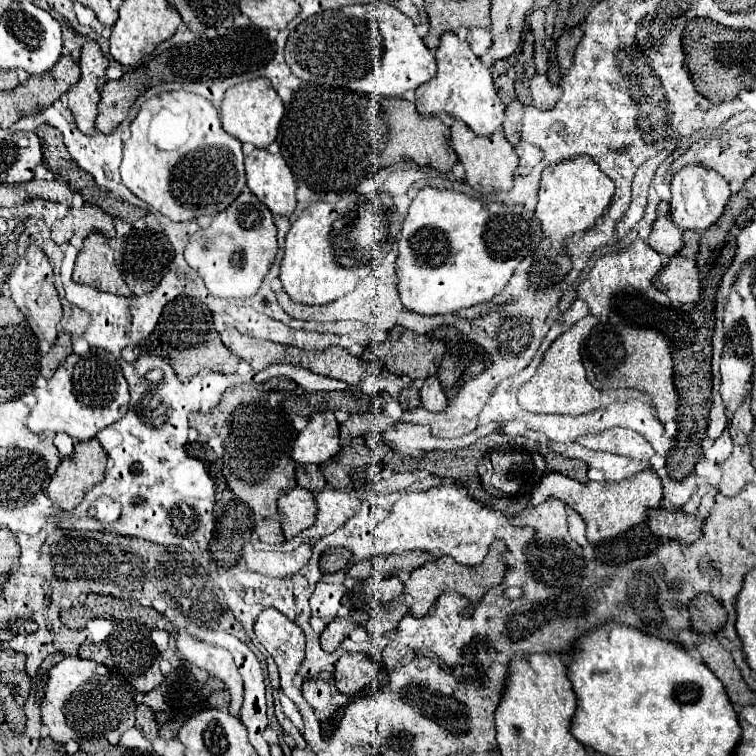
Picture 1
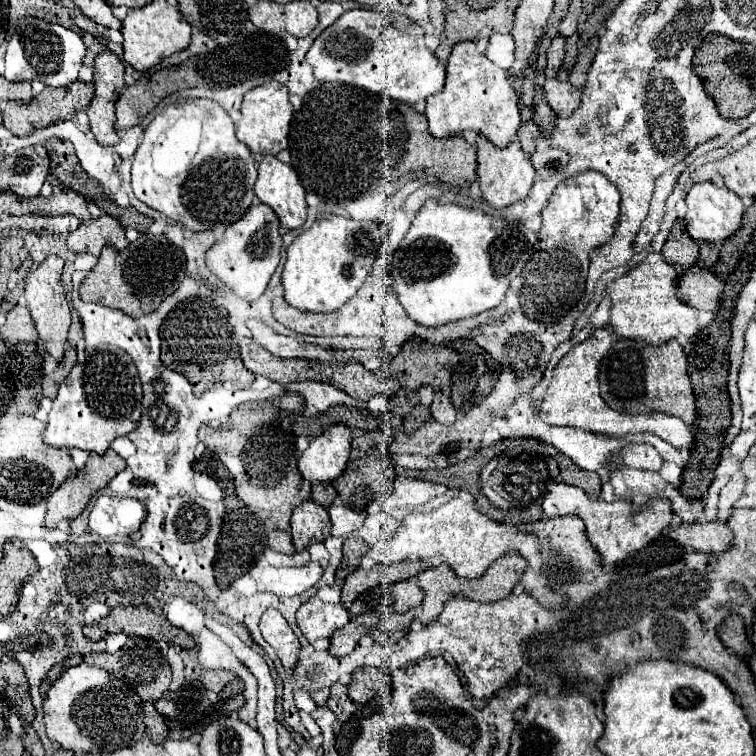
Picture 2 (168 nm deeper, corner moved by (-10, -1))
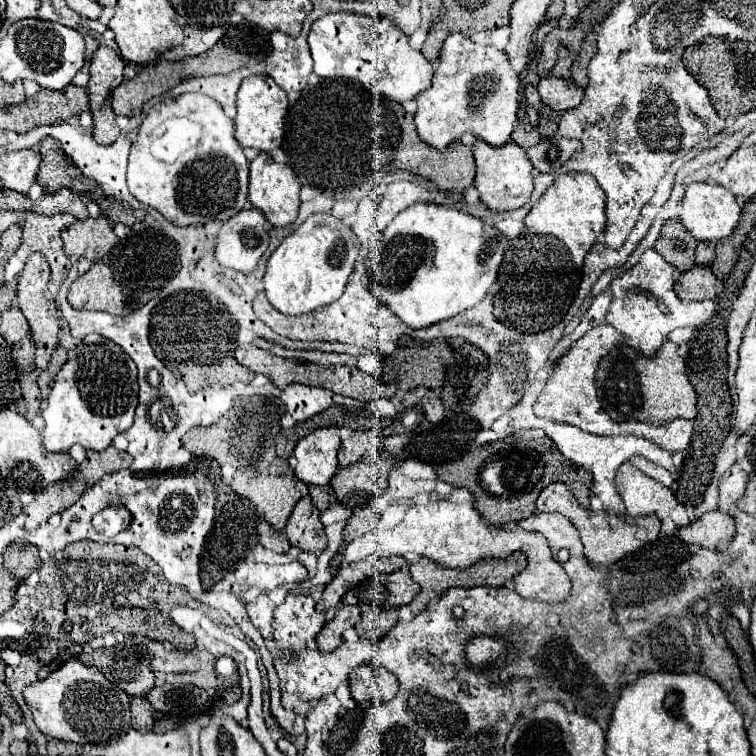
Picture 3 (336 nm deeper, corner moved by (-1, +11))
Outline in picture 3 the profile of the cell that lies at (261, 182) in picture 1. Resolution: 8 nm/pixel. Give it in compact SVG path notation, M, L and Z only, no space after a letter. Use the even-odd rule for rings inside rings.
M260 152L252 162L250 162L250 202L254 208L262 210L266 220L272 222L272 226L288 226L296 220L298 216L298 206L300 206L300 182L294 170L288 164L278 164L272 160L270 154Z

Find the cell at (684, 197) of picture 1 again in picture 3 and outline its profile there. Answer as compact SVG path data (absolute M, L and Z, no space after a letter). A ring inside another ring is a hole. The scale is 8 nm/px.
M692 182L686 186L686 194L682 200L682 224L696 240L708 240L718 242L726 238L740 218L740 206L736 202L736 196L718 184L706 184L706 182Z

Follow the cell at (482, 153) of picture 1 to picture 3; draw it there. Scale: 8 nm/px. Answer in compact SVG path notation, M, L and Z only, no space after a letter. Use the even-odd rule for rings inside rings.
M476 140L472 146L472 154L476 158L476 178L474 178L474 186L480 192L480 200L496 212L506 212L506 210L514 210L520 208L522 204L528 202L534 186L532 186L532 164L524 152L524 148L520 148L514 142L506 142L500 148L486 144L484 140Z

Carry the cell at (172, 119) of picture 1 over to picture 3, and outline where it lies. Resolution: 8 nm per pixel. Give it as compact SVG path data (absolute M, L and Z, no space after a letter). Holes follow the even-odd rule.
M190 92L182 98L170 98L154 104L138 128L136 140L130 148L128 190L136 200L156 208L176 226L228 220L240 212L248 198L248 160L234 138L234 124L224 114L222 106L210 96Z

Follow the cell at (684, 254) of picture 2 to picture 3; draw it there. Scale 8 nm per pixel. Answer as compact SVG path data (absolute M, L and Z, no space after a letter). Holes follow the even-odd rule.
M668 220L662 230L658 240L654 242L654 250L666 258L672 266L676 266L680 272L686 272L692 268L694 262L694 250L696 250L696 240L682 228L680 220Z

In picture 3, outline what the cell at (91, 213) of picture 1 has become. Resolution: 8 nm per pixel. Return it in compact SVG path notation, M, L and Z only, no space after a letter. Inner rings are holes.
M106 216L74 220L66 230L62 230L62 242L66 254L84 256L90 262L100 260L116 242L114 228Z

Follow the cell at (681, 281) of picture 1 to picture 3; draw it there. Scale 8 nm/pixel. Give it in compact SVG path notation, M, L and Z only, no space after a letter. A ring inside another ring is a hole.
M692 266L688 272L682 272L674 284L674 292L680 296L680 299L686 301L713 300L717 297L716 290L717 278L712 274L708 266Z

